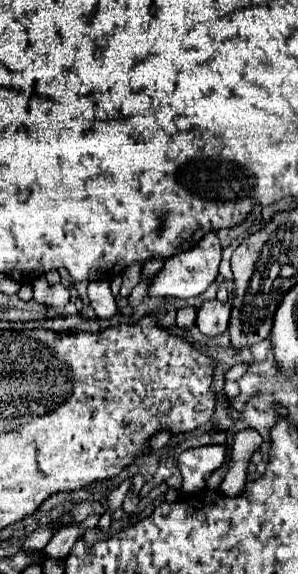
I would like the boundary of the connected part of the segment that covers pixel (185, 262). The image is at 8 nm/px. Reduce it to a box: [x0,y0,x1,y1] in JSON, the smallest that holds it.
[148,233,220,299]

